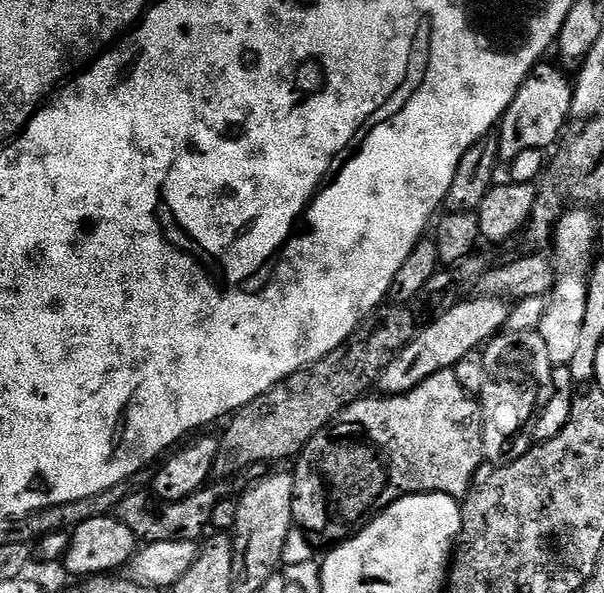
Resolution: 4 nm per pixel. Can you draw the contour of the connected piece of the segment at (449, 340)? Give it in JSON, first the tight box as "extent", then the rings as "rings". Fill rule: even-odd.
{"extent":[377,297,511,395],"rings":[[[474,297],[449,307],[444,314],[437,315],[428,326],[420,325],[416,329],[411,343],[402,346],[397,356],[393,356],[393,364],[389,364],[385,372],[381,372],[377,383],[380,395],[404,394],[429,380],[429,376],[452,369],[462,358],[472,357],[480,348],[486,347],[487,343],[508,325],[511,306],[504,299]]]}

